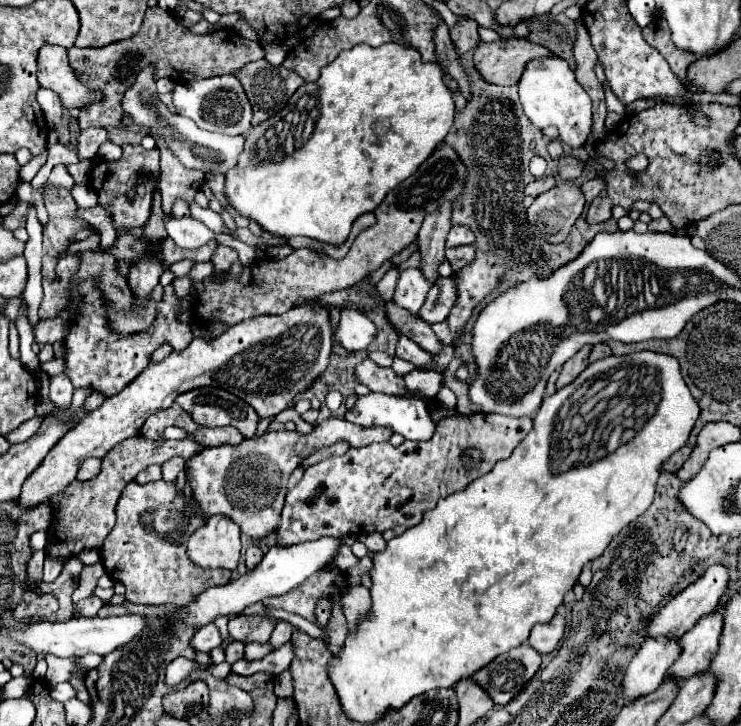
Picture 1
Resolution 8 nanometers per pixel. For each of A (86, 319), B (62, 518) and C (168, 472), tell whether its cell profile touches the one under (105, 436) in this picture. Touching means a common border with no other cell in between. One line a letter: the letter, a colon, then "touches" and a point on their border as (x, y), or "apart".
A: touches (129, 383)
B: touches (120, 442)
C: apart

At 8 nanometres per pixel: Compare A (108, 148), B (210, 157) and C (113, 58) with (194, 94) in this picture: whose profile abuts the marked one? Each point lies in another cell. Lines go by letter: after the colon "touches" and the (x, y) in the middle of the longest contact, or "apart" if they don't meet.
A: apart
B: touches (208, 130)
C: touches (205, 78)

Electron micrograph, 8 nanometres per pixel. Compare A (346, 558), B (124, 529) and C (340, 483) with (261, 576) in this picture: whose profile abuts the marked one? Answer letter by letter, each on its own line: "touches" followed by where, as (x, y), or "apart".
A: touches (336, 554)
B: touches (205, 590)
C: touches (316, 539)

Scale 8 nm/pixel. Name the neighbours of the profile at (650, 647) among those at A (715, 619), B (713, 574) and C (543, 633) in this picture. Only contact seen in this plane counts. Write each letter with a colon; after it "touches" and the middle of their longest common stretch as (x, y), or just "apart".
A: touches (675, 659)
B: touches (662, 636)
C: apart

